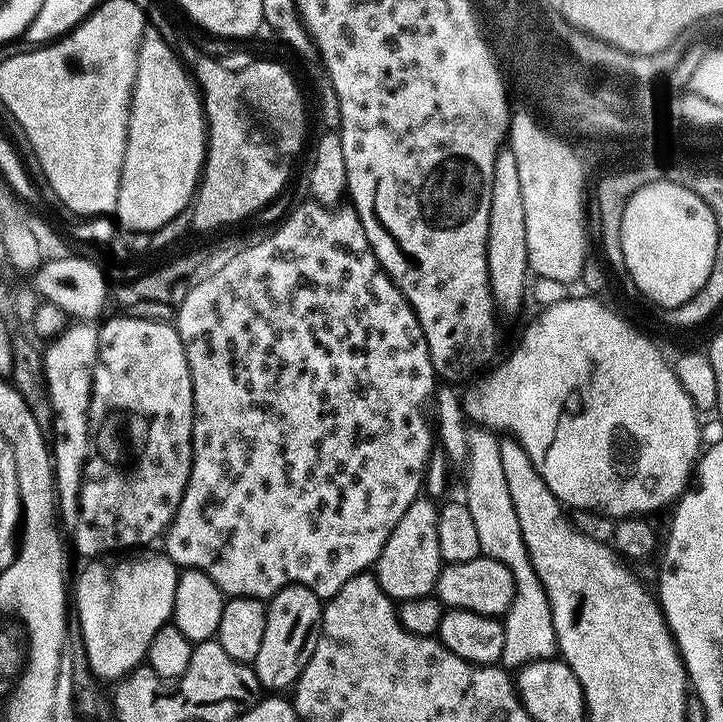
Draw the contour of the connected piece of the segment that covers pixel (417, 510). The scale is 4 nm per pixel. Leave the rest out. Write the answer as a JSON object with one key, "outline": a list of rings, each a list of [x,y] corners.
{"outline":[[[417,498],[406,514],[398,518],[398,526],[394,526],[390,538],[386,538],[386,546],[382,546],[382,554],[374,565],[376,581],[393,602],[422,598],[435,593],[441,567],[437,505],[431,499]]]}

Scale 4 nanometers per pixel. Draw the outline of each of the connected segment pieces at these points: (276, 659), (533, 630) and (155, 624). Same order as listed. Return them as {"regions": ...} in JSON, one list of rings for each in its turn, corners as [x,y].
{"regions":[[[[288,584],[267,601],[266,607],[266,634],[262,634],[262,646],[254,661],[258,682],[264,690],[291,689],[302,674],[310,654],[314,654],[314,646],[320,637],[324,604],[314,590],[301,584]]],[[[472,426],[468,429],[468,440],[469,456],[464,472],[468,473],[464,476],[462,499],[474,518],[475,528],[478,529],[481,553],[502,562],[502,566],[506,566],[506,570],[514,574],[514,598],[502,617],[506,634],[506,646],[502,646],[502,661],[509,669],[516,670],[532,660],[553,659],[557,655],[550,602],[530,562],[526,542],[522,542],[518,514],[514,514],[514,502],[510,499],[510,490],[502,471],[501,437],[493,429]]],[[[132,550],[107,558],[92,558],[80,572],[74,588],[74,616],[80,622],[84,653],[97,681],[119,682],[145,663],[150,641],[163,624],[169,623],[176,611],[176,577],[178,565],[163,551]]]]}

